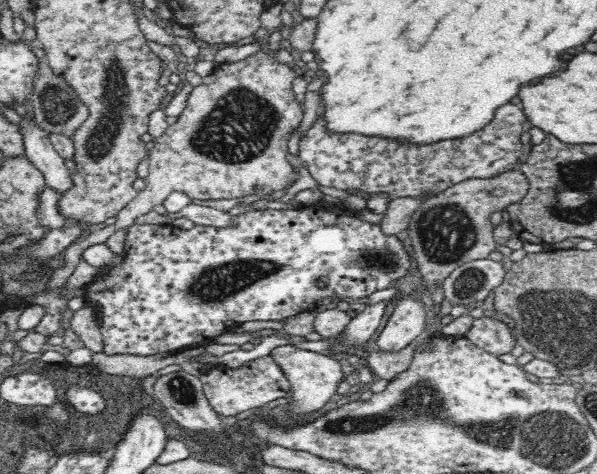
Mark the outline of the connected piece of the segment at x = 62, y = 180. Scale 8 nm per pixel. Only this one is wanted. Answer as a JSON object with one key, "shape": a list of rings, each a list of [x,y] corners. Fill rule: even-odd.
{"shape":[[[29,116],[22,117],[19,125],[24,141],[24,155],[43,173],[45,185],[59,194],[65,193],[72,186],[71,171],[53,147],[50,133],[37,126],[34,118]]]}

